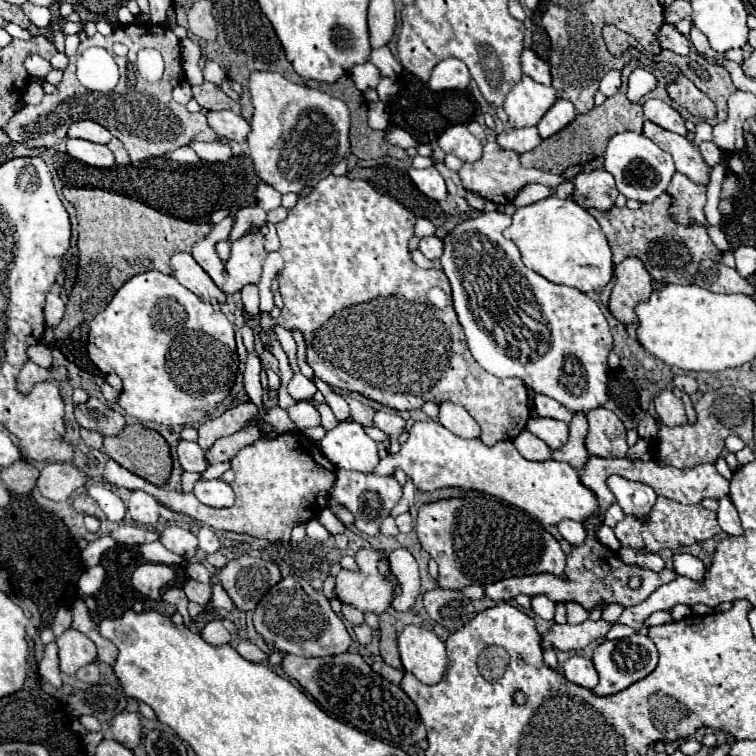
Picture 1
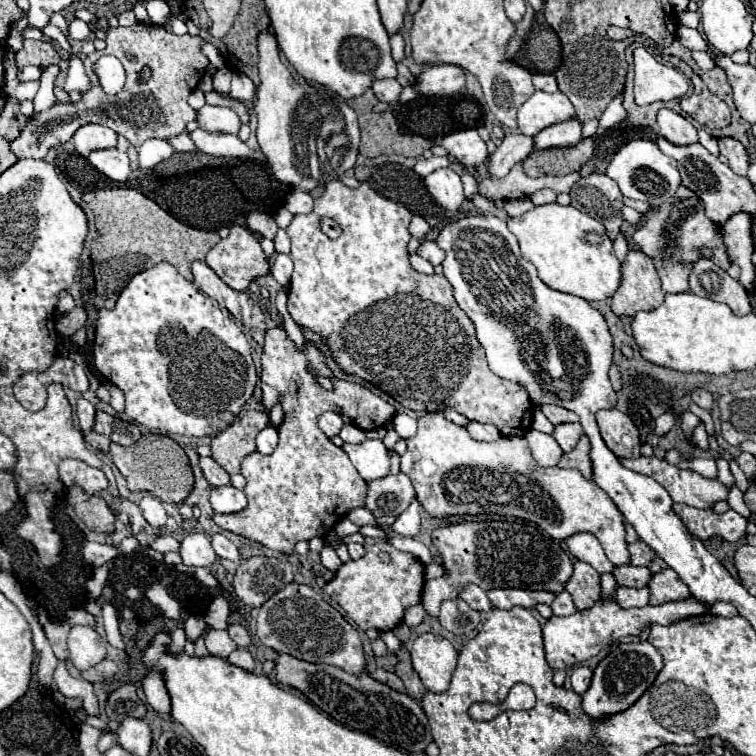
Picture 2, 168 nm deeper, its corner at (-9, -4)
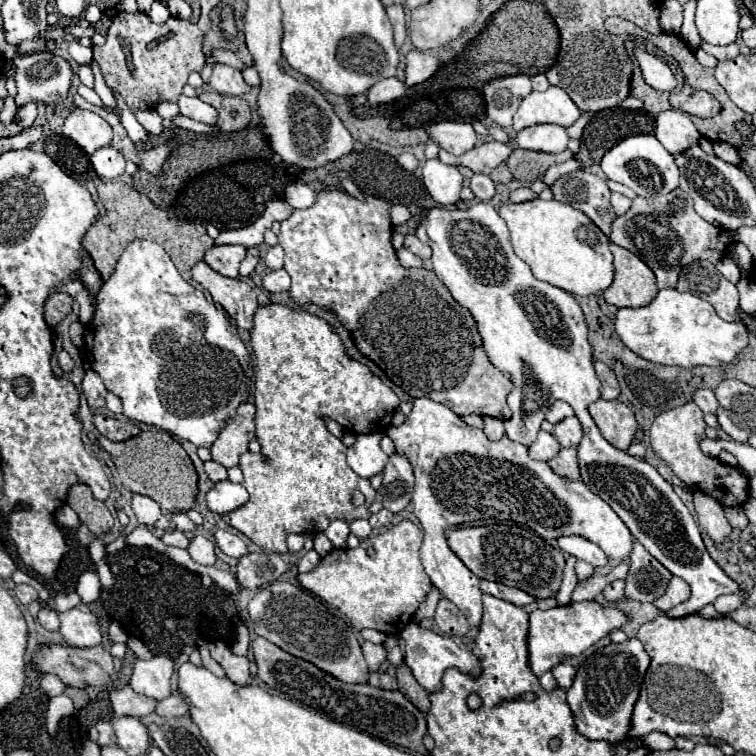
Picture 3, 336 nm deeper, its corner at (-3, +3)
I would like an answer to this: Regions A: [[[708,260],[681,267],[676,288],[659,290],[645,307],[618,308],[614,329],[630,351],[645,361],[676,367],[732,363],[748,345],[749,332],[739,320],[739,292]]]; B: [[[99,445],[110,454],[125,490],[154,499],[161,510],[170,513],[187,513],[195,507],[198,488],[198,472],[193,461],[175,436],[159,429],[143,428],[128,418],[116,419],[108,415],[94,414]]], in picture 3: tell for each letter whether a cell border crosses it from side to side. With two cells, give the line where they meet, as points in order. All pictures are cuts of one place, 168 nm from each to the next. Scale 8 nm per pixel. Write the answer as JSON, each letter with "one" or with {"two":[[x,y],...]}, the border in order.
{"A":{"two":[[675,288],[680,291],[691,292],[703,298],[721,318],[729,321],[738,320]]},"B":{"two":[[142,427],[137,434],[121,441],[114,441],[99,436]]}}

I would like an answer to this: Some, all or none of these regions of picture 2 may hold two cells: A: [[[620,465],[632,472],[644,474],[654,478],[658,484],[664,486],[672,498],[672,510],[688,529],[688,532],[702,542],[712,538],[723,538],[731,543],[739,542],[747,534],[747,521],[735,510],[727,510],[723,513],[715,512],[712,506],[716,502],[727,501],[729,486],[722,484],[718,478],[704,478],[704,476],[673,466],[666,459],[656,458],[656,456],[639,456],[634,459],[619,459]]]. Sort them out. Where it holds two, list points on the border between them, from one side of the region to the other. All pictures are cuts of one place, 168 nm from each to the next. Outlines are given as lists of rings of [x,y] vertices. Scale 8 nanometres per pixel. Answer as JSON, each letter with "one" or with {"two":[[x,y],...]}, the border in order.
{"A":{"two":[[673,503],[682,502],[698,508],[711,508]]}}

